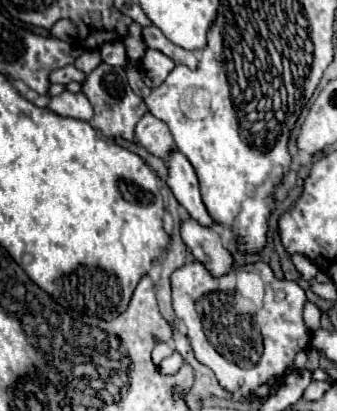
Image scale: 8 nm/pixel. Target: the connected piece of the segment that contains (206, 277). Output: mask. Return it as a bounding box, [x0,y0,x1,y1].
[170,261,310,395]

